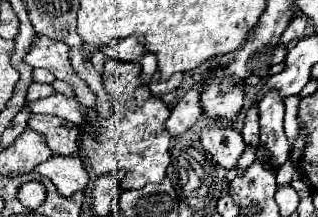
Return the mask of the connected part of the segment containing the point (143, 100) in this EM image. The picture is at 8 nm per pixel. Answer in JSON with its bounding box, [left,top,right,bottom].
[79,59,169,191]

